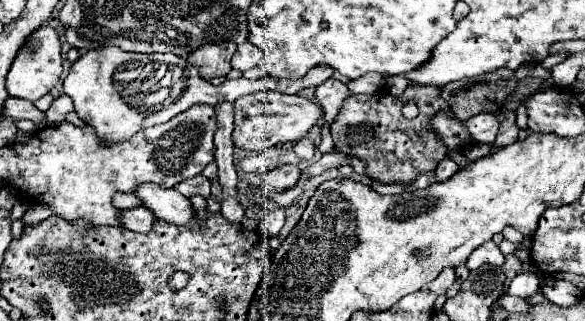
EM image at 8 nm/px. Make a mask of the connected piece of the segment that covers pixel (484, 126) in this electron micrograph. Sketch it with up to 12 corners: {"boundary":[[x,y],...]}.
{"boundary":[[480,113],[466,121],[466,131],[478,143],[496,139],[494,113]]}

